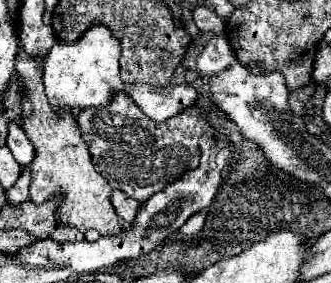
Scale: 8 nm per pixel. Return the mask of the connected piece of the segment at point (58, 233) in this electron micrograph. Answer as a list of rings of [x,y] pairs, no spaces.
[[[57,226],[49,238],[53,238],[55,242],[79,242],[83,240],[83,234],[73,226]]]

